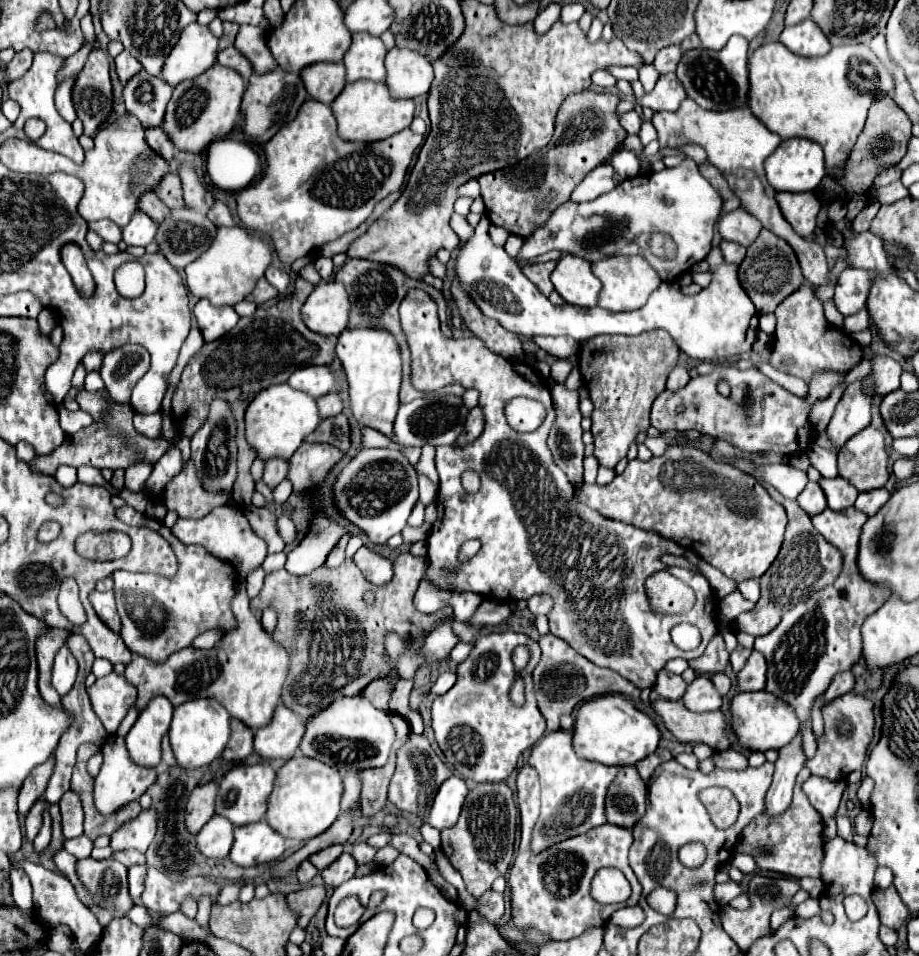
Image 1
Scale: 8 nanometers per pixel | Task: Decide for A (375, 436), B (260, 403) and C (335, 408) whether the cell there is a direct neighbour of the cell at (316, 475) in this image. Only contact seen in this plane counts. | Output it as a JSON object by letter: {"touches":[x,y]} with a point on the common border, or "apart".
{"A":"apart","B":{"touches":[295,450]},"C":"apart"}

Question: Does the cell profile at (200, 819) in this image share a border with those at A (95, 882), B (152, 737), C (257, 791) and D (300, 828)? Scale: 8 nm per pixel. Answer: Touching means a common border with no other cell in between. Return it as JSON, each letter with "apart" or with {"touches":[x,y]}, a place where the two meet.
{"A":"apart","B":"apart","C":{"touches":[215,799]},"D":"apart"}

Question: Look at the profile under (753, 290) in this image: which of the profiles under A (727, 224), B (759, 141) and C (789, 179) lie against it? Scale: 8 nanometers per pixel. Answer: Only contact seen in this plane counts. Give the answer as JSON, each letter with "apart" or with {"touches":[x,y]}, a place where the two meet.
{"A":{"touches":[755,238]},"B":{"touches":[791,249]},"C":"apart"}

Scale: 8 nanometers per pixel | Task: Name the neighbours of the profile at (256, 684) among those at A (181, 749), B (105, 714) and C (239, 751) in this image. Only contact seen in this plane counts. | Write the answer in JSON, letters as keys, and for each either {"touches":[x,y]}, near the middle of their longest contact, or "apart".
{"A":{"touches":[208,698]},"B":{"touches":[135,688]},"C":{"touches":[243,723]}}

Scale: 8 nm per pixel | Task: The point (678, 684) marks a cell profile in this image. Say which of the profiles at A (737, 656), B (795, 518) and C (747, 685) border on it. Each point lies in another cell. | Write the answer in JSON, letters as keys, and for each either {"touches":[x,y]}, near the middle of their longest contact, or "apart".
{"A":"apart","B":"apart","C":"apart"}

